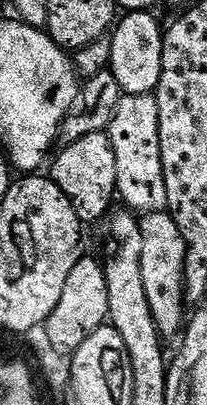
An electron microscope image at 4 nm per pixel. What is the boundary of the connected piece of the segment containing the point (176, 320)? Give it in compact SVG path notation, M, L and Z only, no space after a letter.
M167 212L145 213L140 218L144 251L139 258L142 282L148 282L146 296L152 310L152 321L161 335L176 335L183 325L184 314L184 268L181 259L172 258L172 249L177 249L180 233L172 215Z

